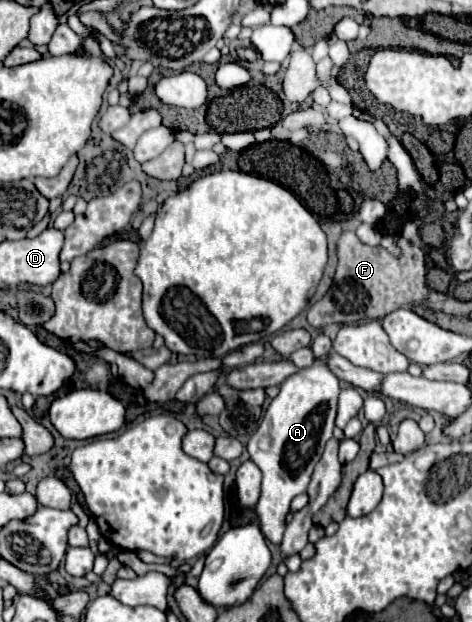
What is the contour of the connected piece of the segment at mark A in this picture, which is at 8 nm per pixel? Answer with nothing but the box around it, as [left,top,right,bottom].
[248,334,340,544]

